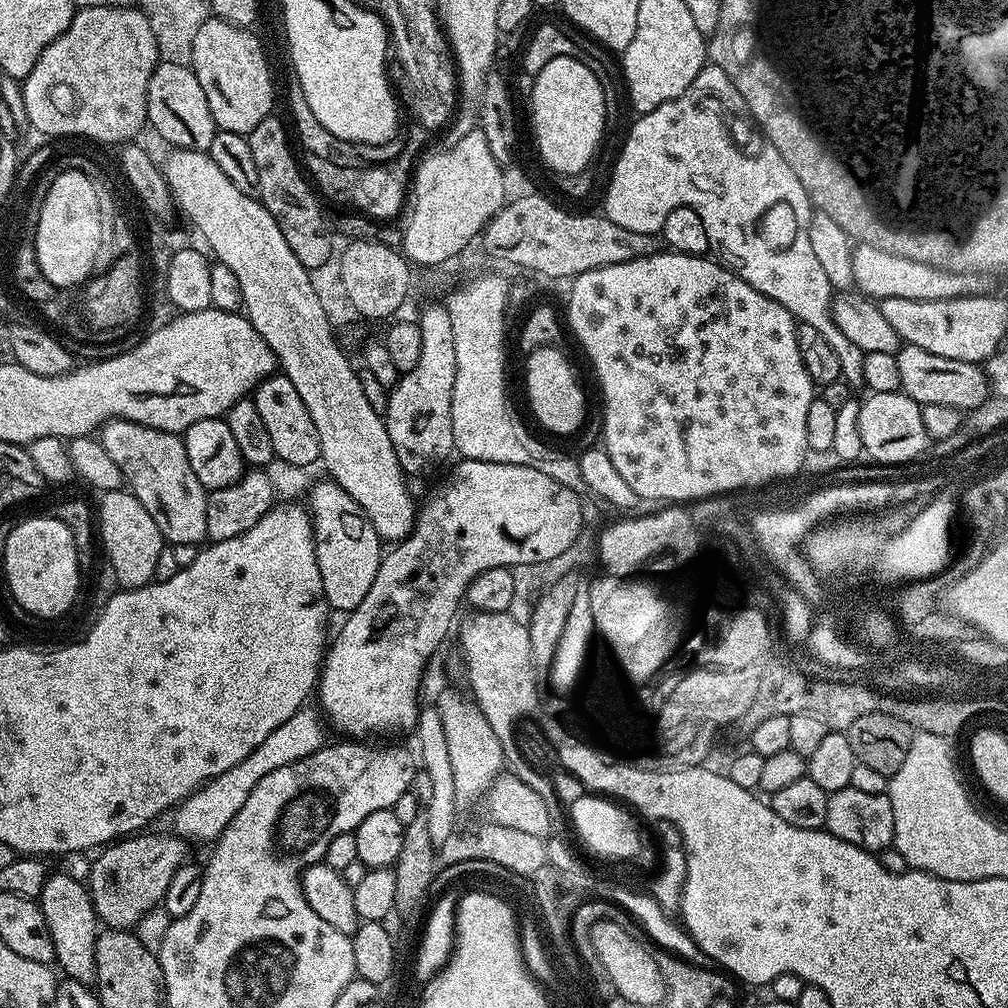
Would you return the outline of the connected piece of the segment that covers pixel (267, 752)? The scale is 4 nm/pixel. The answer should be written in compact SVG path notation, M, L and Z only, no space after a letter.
M305 706L298 709L294 718L286 718L286 722L282 722L282 726L274 730L274 734L269 734L266 742L262 742L262 746L258 746L254 754L238 762L238 766L230 766L226 774L218 774L213 780L203 784L197 792L186 797L174 812L174 817L176 816L175 835L188 842L191 840L216 841L222 834L222 830L230 826L230 820L238 814L238 810L242 810L254 786L258 786L258 782L262 782L262 778L266 778L270 770L278 770L278 766L290 766L290 762L298 762L324 747L326 724L321 713L315 707L313 708Z

